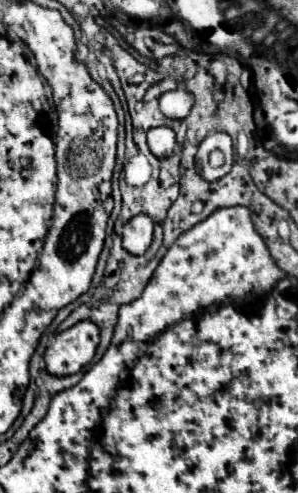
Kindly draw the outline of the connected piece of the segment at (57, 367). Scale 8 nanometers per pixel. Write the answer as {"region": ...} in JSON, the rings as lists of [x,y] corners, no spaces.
{"region":[[[89,320],[79,322],[79,324],[71,326],[69,330],[63,330],[61,334],[57,334],[53,344],[45,350],[45,370],[51,376],[75,374],[75,372],[79,372],[83,366],[87,366],[93,360],[97,344],[99,344],[99,328]]]}

